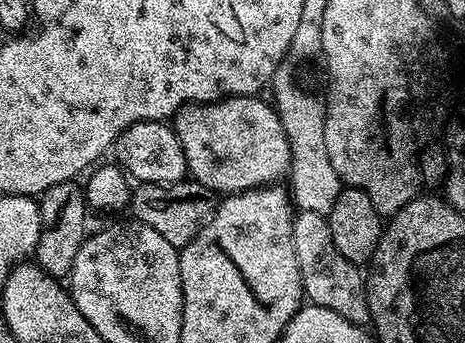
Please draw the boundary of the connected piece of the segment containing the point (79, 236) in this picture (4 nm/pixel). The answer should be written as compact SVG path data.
M75 180L53 184L53 188L38 195L37 201L41 224L39 234L35 235L34 261L49 277L56 280L66 279L73 268L77 248L81 248L89 230L87 227L89 207L84 187Z

